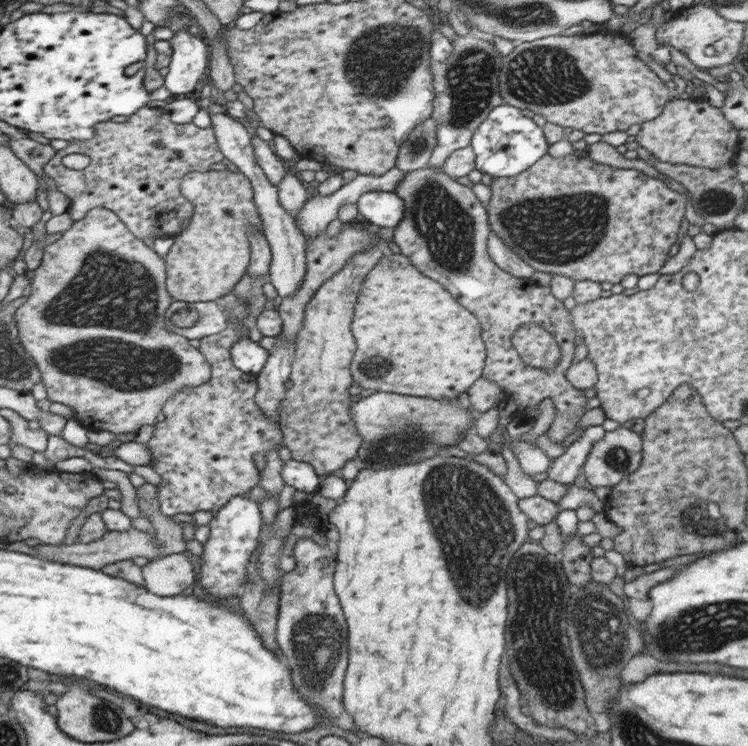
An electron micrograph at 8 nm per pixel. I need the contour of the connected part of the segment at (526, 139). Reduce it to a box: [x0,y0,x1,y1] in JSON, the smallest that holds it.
[469,103,549,177]

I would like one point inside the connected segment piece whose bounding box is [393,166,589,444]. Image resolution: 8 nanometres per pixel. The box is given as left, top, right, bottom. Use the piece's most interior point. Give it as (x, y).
(444, 233)

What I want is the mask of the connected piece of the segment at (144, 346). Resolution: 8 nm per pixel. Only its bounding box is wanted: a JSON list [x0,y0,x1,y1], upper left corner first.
[15,207,211,436]

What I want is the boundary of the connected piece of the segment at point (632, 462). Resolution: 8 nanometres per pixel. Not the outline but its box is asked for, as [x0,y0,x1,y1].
[582,425,642,488]

